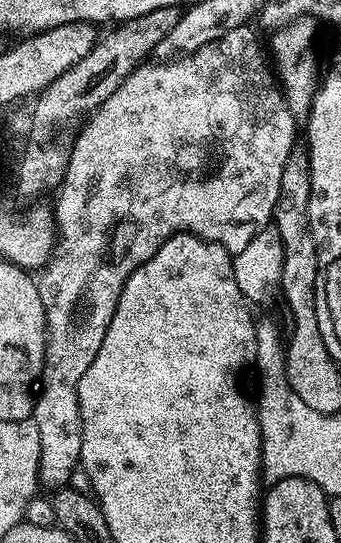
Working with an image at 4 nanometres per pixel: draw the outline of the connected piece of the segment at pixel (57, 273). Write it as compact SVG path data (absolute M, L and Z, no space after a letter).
M245 25L234 29L230 33L226 33L226 37L218 37L218 41L210 41L210 45L202 45L202 49L198 49L193 55L186 55L183 57L173 58L171 61L148 61L143 65L140 65L136 70L129 73L125 80L122 81L114 93L111 93L110 97L107 97L103 104L96 108L90 115L88 115L86 122L79 128L78 134L75 136L75 143L72 150L69 153L69 167L65 171L64 180L61 181L58 188L58 196L56 203L54 202L54 218L56 221L56 232L55 242L52 248L52 255L49 256L47 263L44 264L42 270L38 275L38 284L41 293L42 305L45 307L45 328L47 332L47 343L45 345L44 355L44 367L42 374L42 384L44 388L41 389L40 395L35 396L31 419L37 423L39 444L41 446L40 455L40 466L39 466L39 482L48 486L48 489L59 489L67 487L73 482L72 474L77 474L78 464L80 461L80 454L82 453L82 421L80 420L80 406L78 405L78 397L76 396L76 386L82 381L82 373L86 373L86 369L90 369L90 361L94 361L94 353L98 353L98 349L102 345L102 341L106 337L106 329L110 325L110 321L114 317L114 309L118 305L118 297L122 293L122 289L126 285L128 278L138 270L143 263L150 261L150 257L154 257L154 253L158 253L160 246L164 244L166 240L172 235L178 235L181 233L187 233L189 235L197 235L200 239L206 239L209 243L217 243L222 245L230 252L231 255L235 256L242 253L246 245L250 244L250 241L254 236L259 233L263 227L269 226L272 223L272 211L276 207L278 201L278 193L280 192L280 186L282 185L282 169L286 169L286 161L290 153L294 150L294 146L297 144L296 141L296 127L298 127L298 121L290 113L290 109L286 105L284 100L284 93L280 90L277 80L274 78L273 68L270 66L269 60L266 58L266 51L260 48L260 43L256 40L256 35L252 32L251 26Z

